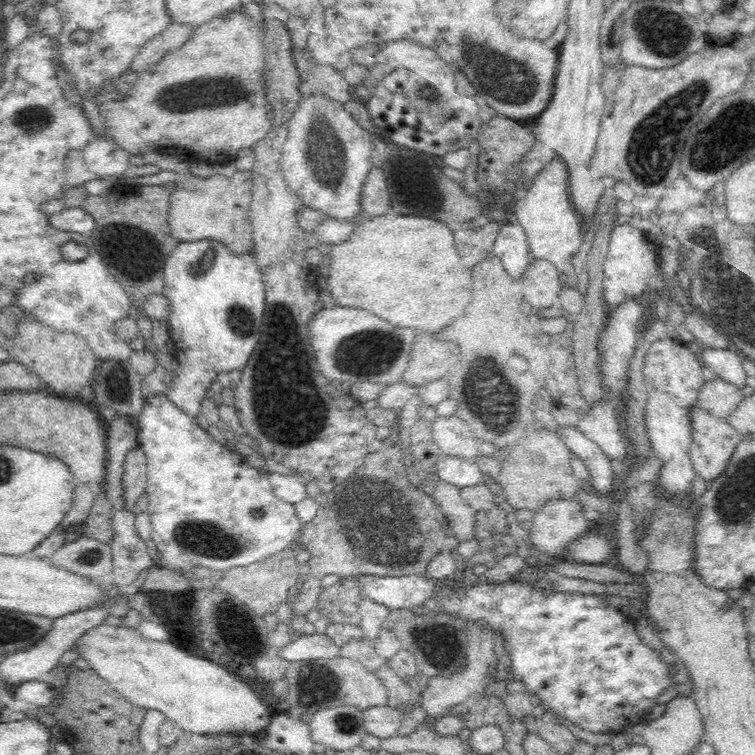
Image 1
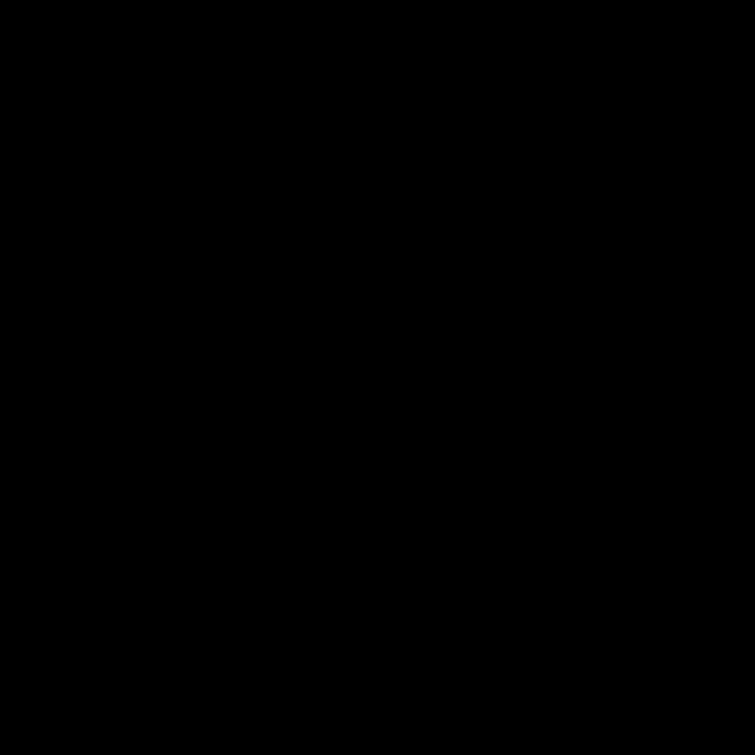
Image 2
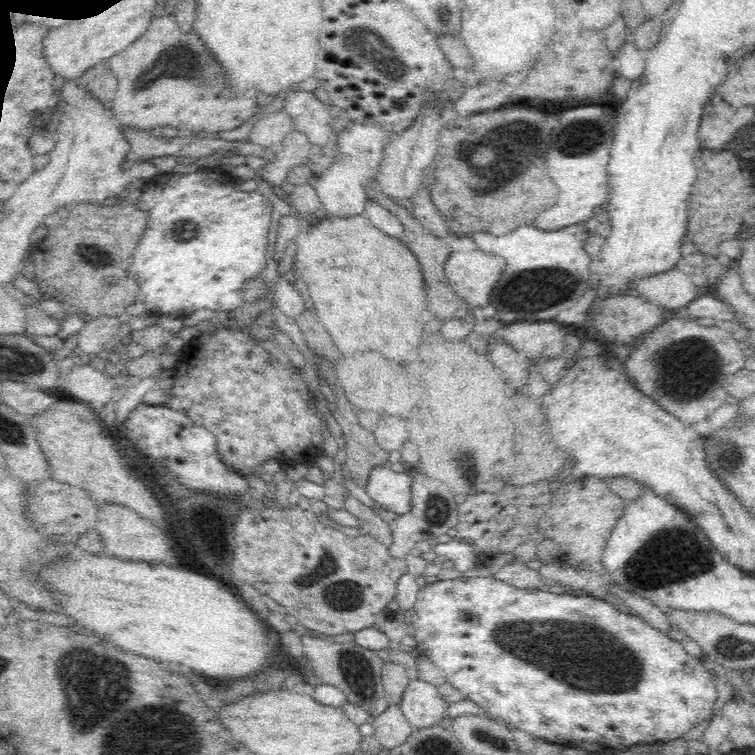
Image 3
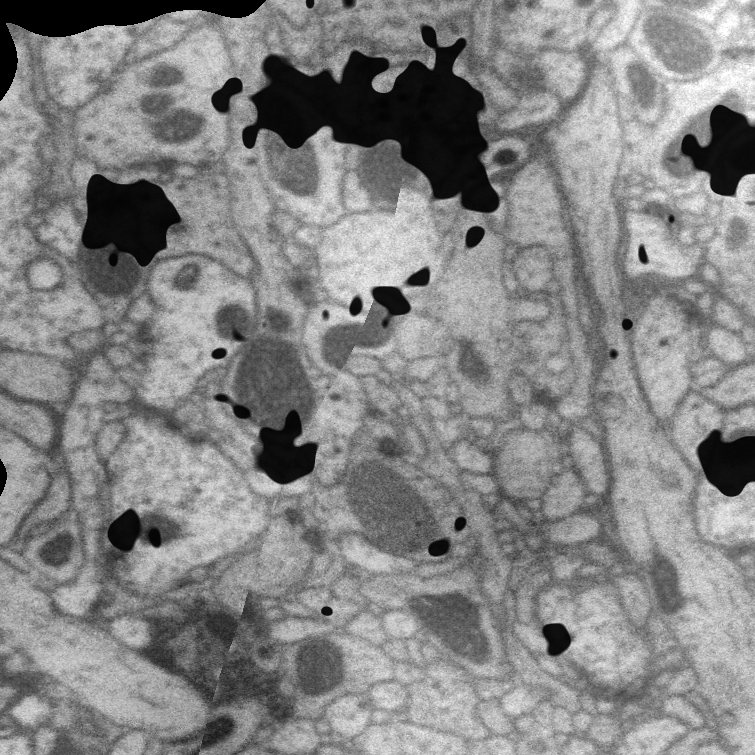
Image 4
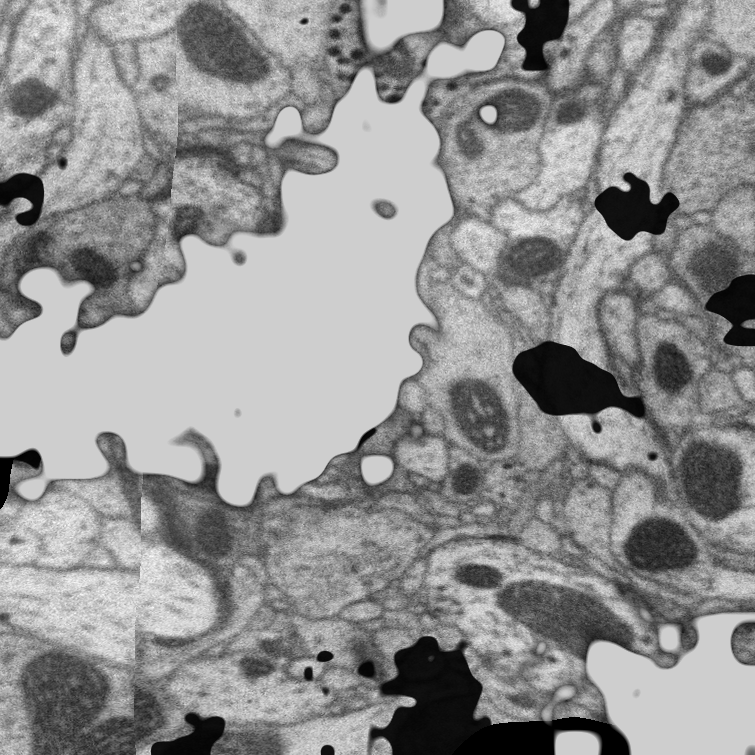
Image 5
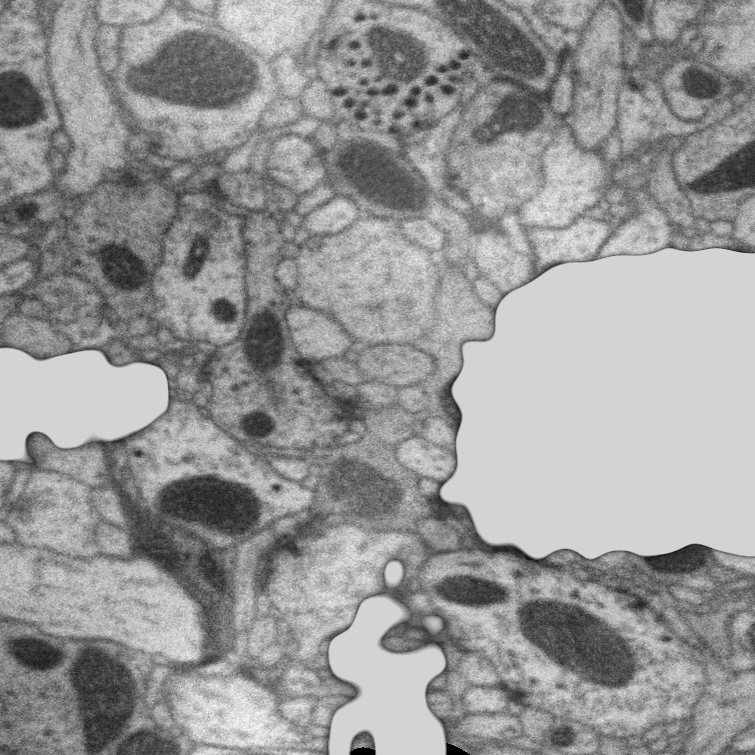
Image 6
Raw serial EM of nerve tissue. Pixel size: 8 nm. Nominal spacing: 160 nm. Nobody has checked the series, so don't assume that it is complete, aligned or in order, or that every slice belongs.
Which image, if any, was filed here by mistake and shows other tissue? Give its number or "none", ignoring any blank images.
none

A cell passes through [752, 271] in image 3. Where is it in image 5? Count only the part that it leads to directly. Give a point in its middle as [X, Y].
[736, 215]

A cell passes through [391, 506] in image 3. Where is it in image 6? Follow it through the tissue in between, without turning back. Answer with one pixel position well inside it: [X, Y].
[432, 462]

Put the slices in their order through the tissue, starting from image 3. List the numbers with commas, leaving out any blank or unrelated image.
3, 5, 6, 1, 4

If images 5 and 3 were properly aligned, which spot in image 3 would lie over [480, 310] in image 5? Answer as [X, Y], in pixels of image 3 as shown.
[478, 350]

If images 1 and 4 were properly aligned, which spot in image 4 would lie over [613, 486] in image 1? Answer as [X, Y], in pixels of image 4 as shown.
[600, 463]

